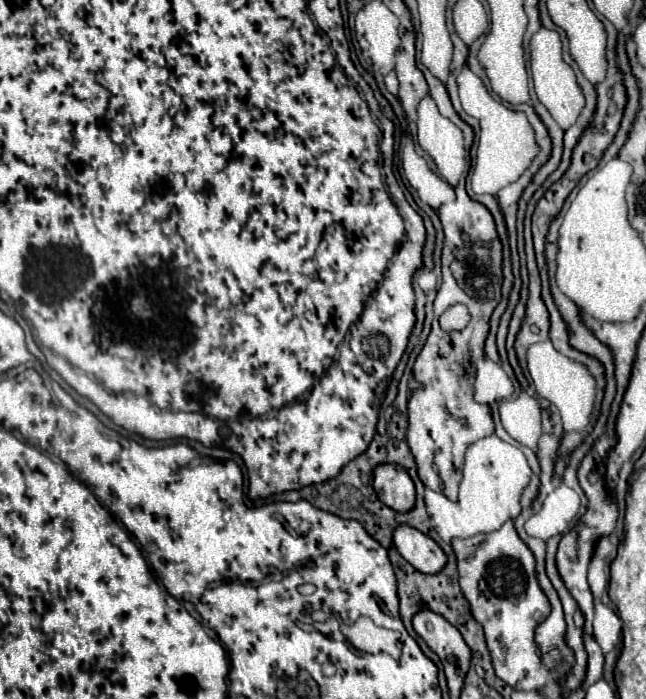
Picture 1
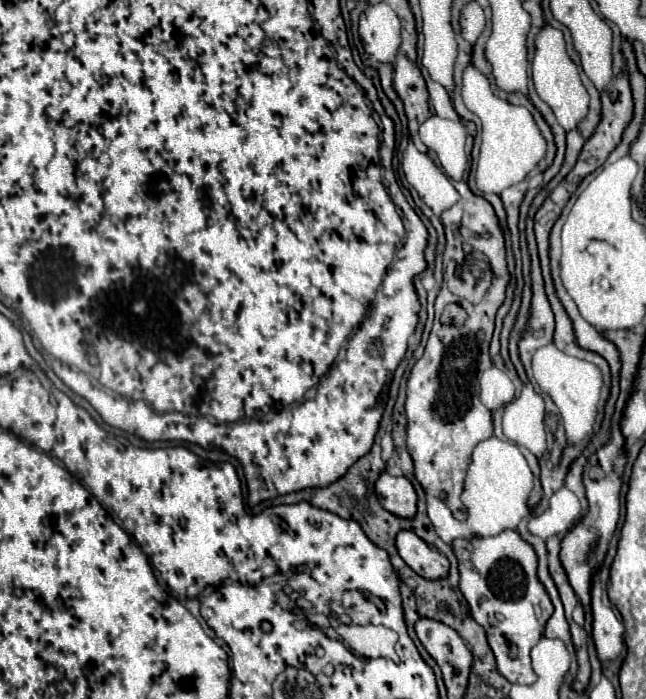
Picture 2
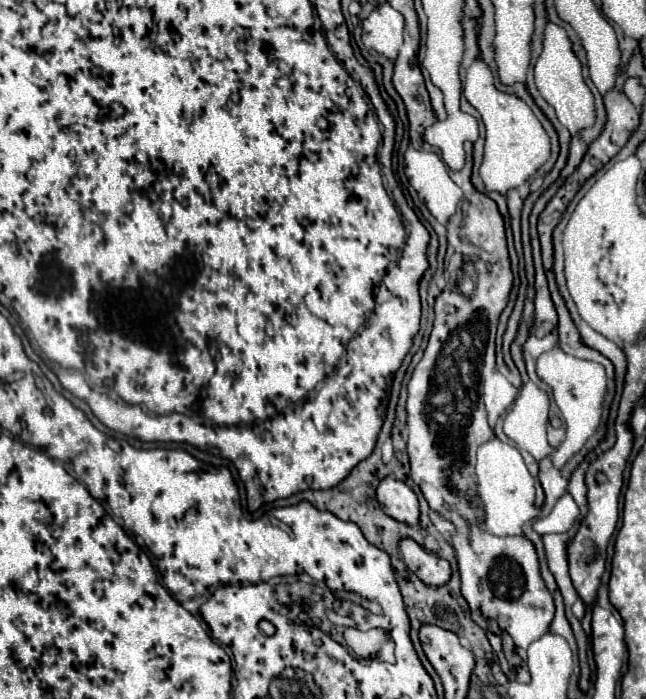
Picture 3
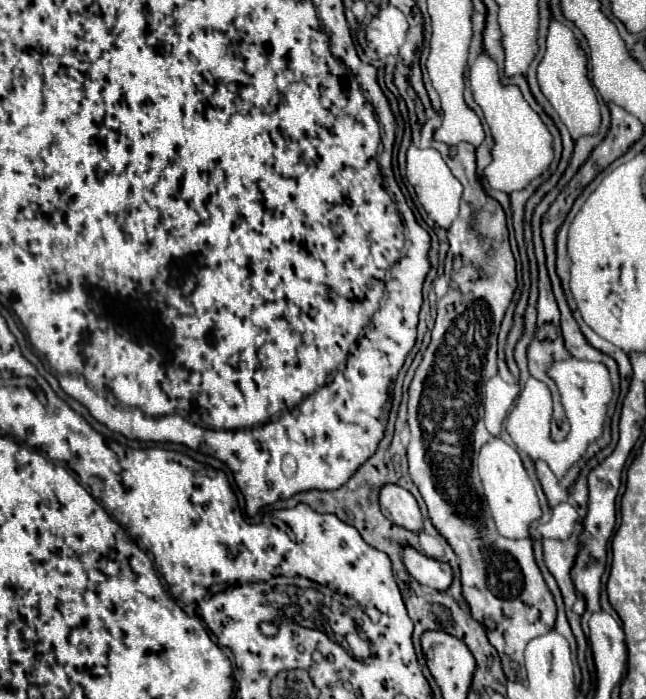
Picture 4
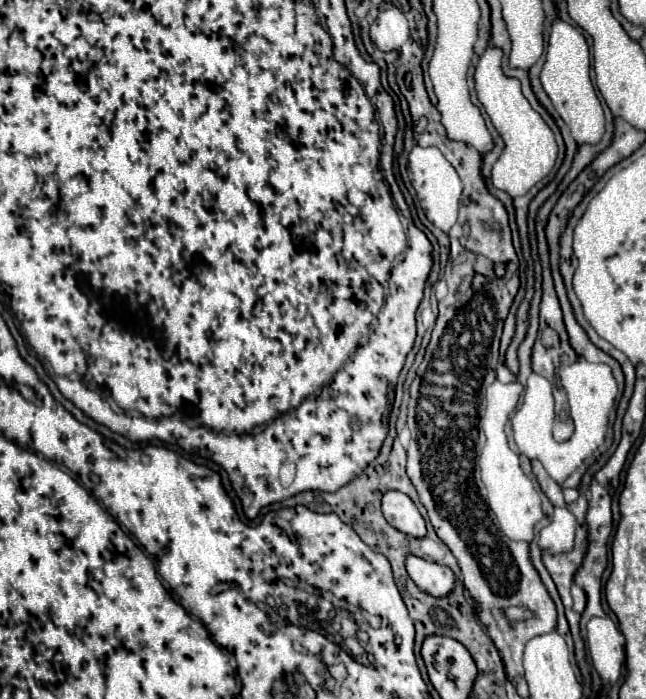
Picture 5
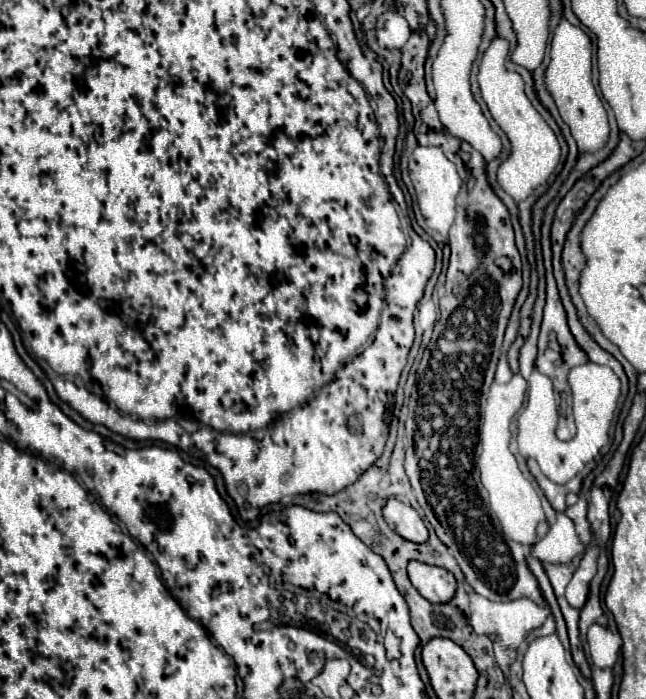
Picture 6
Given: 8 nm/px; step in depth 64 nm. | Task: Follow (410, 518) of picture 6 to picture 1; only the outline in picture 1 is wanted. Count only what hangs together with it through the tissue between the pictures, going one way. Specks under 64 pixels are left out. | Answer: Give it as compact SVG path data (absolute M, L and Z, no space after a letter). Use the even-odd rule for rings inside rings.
M382 464L374 470L374 490L378 500L396 512L410 512L414 508L416 490L412 478L390 464Z

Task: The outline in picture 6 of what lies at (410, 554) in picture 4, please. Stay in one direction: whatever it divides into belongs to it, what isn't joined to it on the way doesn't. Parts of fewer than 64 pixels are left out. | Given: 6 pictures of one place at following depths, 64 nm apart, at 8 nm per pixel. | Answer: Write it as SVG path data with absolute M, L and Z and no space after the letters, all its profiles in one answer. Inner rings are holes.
M414 560L408 564L408 576L412 586L432 604L446 604L456 594L456 580L444 568L420 564Z

